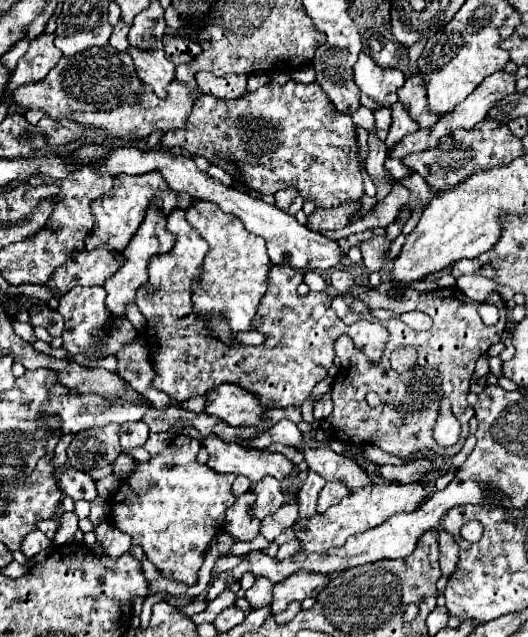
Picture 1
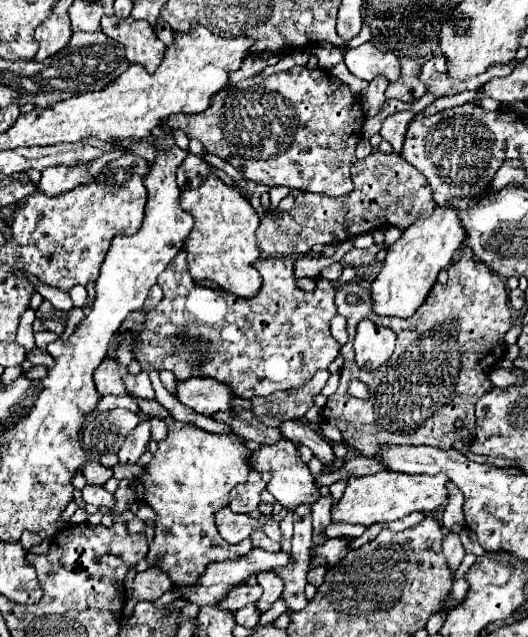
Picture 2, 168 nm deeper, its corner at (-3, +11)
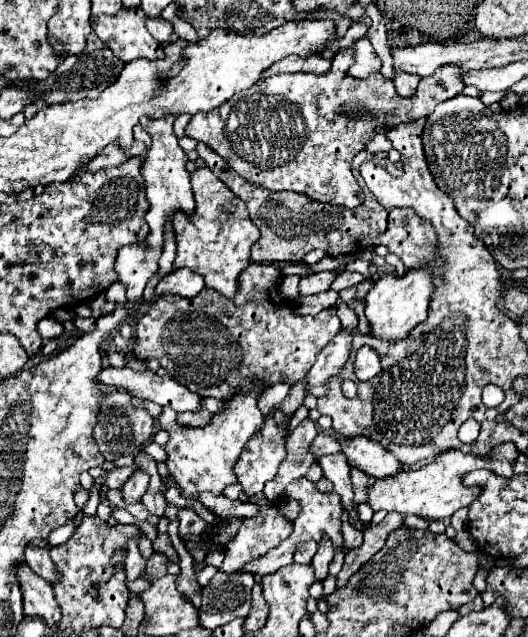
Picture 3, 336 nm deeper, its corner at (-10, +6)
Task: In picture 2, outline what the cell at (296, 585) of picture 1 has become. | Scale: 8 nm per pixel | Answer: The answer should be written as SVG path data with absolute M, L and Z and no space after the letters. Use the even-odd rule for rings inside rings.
M263 572L263 576L259 576L257 582L259 582L259 586L263 588L263 596L261 596L259 602L257 602L257 610L263 614L263 612L267 612L267 610L271 608L271 604L281 596L285 584L283 584L283 580L281 580L277 574L273 574L273 572Z

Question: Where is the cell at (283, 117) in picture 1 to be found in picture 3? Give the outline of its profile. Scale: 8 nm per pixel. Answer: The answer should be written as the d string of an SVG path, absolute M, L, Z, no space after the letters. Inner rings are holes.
M442 67L442 69L438 69L438 73L434 73L434 75L430 75L430 77L424 77L424 79L420 81L420 85L418 85L418 93L414 93L414 97L410 97L410 99L398 97L398 93L394 91L394 83L392 83L390 79L382 77L382 75L370 75L368 79L348 77L348 71L346 71L344 77L342 77L340 73L330 73L330 71L328 71L326 75L314 75L314 73L274 75L274 77L268 77L266 81L258 81L256 85L252 85L252 89L234 95L230 101L222 103L218 109L210 111L210 113L196 113L196 115L190 119L190 123L186 125L186 135L192 137L192 139L196 139L196 141L200 141L200 143L204 143L204 145L208 145L214 153L218 153L220 157L224 157L224 159L230 163L230 167L232 167L238 175L242 175L248 183L252 183L252 185L256 185L256 187L262 187L262 189L268 189L268 191L294 191L294 193L308 195L310 199L320 201L320 203L330 203L330 205L338 205L338 207L344 207L344 209L354 209L354 207L358 207L358 205L364 201L364 193L362 193L358 181L356 181L354 175L352 175L352 169L350 169L352 159L366 147L366 143L368 143L376 133L386 133L388 129L392 129L394 125L398 125L398 123L402 123L402 121L416 121L416 119L420 119L420 117L428 117L438 103L442 103L442 101L446 101L446 99L450 99L450 97L456 97L456 95L464 89L460 75L462 75L462 69L458 69L458 67Z

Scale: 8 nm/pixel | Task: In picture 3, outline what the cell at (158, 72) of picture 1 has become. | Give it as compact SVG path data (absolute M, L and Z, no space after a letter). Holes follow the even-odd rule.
M122 9L118 15L92 17L92 29L118 59L130 63L134 59L164 59L164 47L154 41L146 29L146 15L142 9Z

